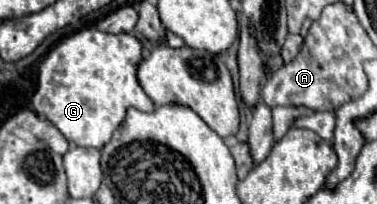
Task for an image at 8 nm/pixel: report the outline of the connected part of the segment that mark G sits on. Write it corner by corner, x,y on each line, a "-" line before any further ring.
98,27
66,37
40,63
38,89
32,107
50,119
58,131
80,147
104,147
126,117
128,107
152,113
156,107
138,83
138,63
144,59
142,41
132,33
104,33

